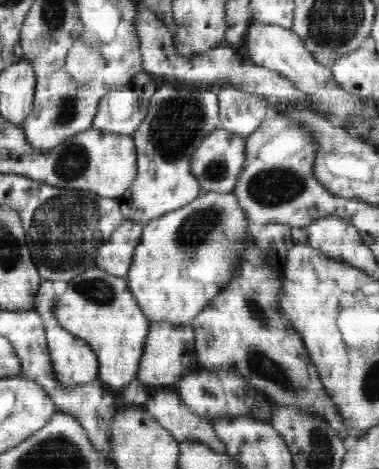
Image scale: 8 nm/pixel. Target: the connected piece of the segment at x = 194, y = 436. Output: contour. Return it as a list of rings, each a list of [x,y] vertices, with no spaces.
[[[176,390],[158,392],[143,406],[162,425],[172,433],[176,442],[194,440],[208,444],[211,450],[224,453],[227,446],[216,437],[209,420],[194,414],[177,394]]]

